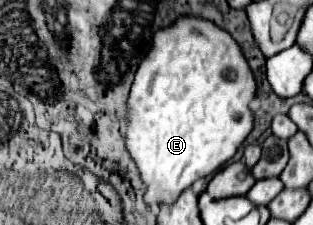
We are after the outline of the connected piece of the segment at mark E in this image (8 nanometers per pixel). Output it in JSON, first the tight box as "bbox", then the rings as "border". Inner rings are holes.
{"bbox":[126,16,256,208],"border":[[[182,16],[176,22],[172,22],[168,28],[160,28],[160,30],[154,32],[152,46],[146,52],[146,56],[142,58],[142,62],[138,64],[136,78],[134,78],[134,84],[132,84],[132,90],[130,90],[130,98],[128,98],[128,112],[130,112],[130,116],[128,116],[128,130],[126,130],[126,146],[128,146],[130,156],[138,164],[138,170],[142,174],[142,180],[148,186],[146,202],[152,208],[158,208],[158,204],[162,204],[162,202],[166,202],[166,204],[174,202],[184,188],[192,186],[198,178],[204,178],[210,172],[216,172],[222,164],[226,164],[238,152],[238,148],[242,146],[242,142],[246,140],[246,136],[252,132],[252,126],[254,126],[254,116],[252,116],[252,110],[250,110],[250,102],[252,102],[254,94],[256,94],[256,78],[254,78],[254,72],[252,72],[248,60],[244,58],[242,48],[238,46],[238,42],[224,28],[216,26],[210,20],[198,18],[198,16]]]}

